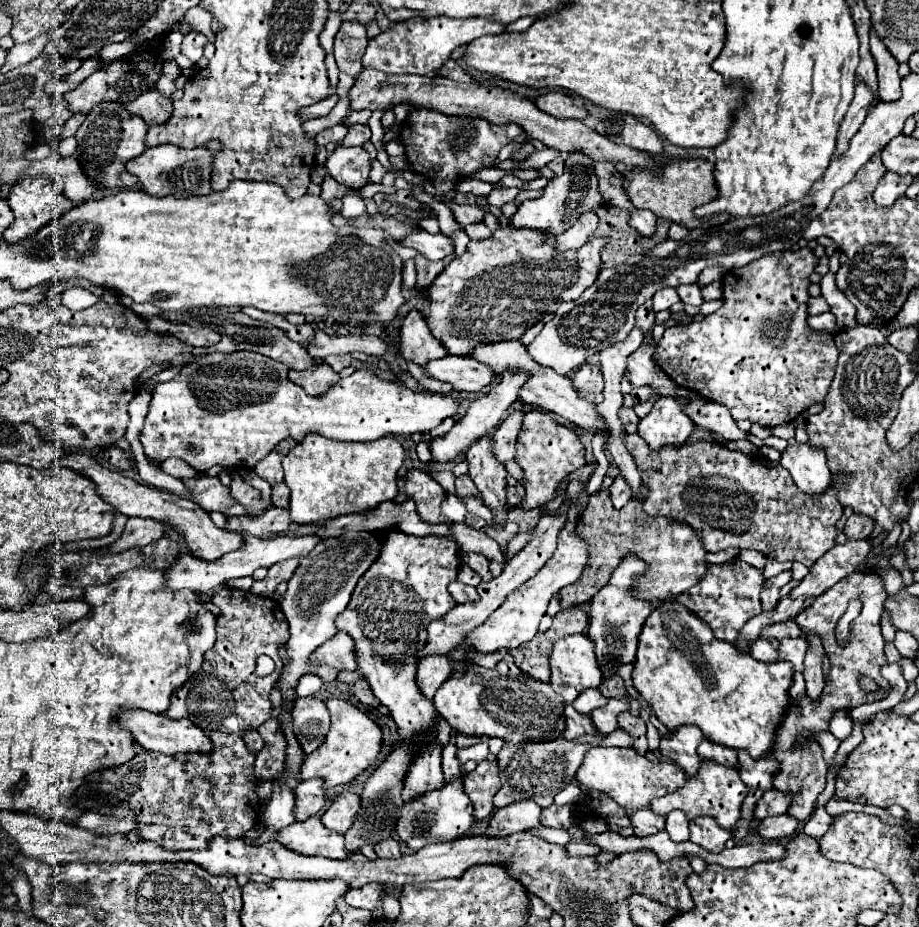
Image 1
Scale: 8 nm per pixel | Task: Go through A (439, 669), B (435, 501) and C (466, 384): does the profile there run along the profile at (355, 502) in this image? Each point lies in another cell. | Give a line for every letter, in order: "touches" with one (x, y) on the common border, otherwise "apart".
A: apart
B: touches (397, 486)
C: apart

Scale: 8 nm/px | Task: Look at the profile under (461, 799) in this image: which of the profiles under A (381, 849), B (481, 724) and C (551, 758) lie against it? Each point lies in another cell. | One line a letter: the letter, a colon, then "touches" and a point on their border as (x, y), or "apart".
A: touches (398, 840)
B: apart
C: apart

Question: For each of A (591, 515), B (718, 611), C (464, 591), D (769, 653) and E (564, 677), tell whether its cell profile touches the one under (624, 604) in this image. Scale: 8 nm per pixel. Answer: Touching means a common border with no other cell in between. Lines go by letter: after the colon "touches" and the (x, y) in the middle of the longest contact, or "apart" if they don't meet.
A: touches (632, 579)
B: apart
C: apart
D: apart
E: touches (595, 655)

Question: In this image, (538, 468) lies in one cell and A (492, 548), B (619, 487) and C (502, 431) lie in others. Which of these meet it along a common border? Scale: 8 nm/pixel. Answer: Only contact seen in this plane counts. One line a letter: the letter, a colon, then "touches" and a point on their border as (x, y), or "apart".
A: apart
B: apart
C: touches (518, 435)

